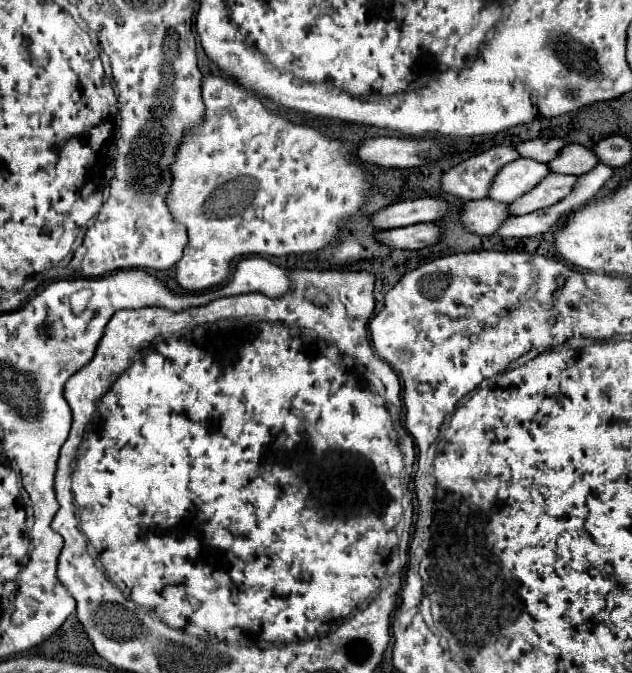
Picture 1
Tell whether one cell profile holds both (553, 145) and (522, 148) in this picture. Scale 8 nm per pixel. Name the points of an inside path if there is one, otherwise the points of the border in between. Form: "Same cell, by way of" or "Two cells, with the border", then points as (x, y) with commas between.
Same cell, by way of (551, 147)

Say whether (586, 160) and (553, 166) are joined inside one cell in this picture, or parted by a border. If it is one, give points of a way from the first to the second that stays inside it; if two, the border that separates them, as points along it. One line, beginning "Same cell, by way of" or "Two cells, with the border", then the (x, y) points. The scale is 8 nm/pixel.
Same cell, by way of (570, 159)

